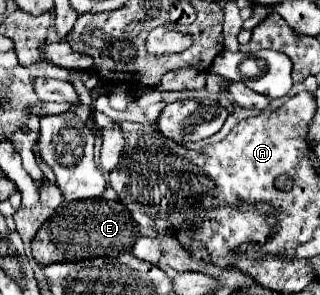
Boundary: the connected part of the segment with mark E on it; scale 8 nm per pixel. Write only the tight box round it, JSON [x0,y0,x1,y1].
[31,201,137,265]

